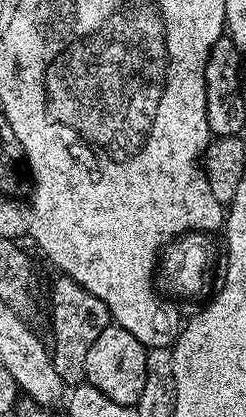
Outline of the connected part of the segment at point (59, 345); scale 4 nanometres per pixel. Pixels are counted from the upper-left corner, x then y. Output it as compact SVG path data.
M63 275L57 276L52 285L52 341L50 352L54 371L64 380L65 386L75 387L86 381L86 355L90 347L106 331L108 325L113 324L110 311L98 295L90 295L86 287L78 287L74 279Z

